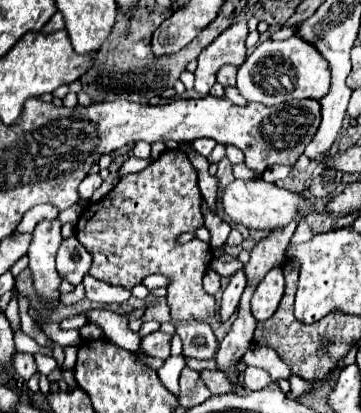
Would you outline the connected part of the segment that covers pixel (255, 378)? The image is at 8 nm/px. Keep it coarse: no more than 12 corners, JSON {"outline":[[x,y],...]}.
{"outline":[[248,366],[244,370],[244,386],[262,390],[272,384],[266,370]]}

